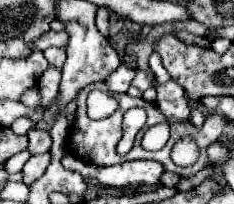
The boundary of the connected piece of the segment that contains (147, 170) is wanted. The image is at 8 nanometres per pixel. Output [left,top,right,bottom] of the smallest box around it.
[62,154,164,188]

